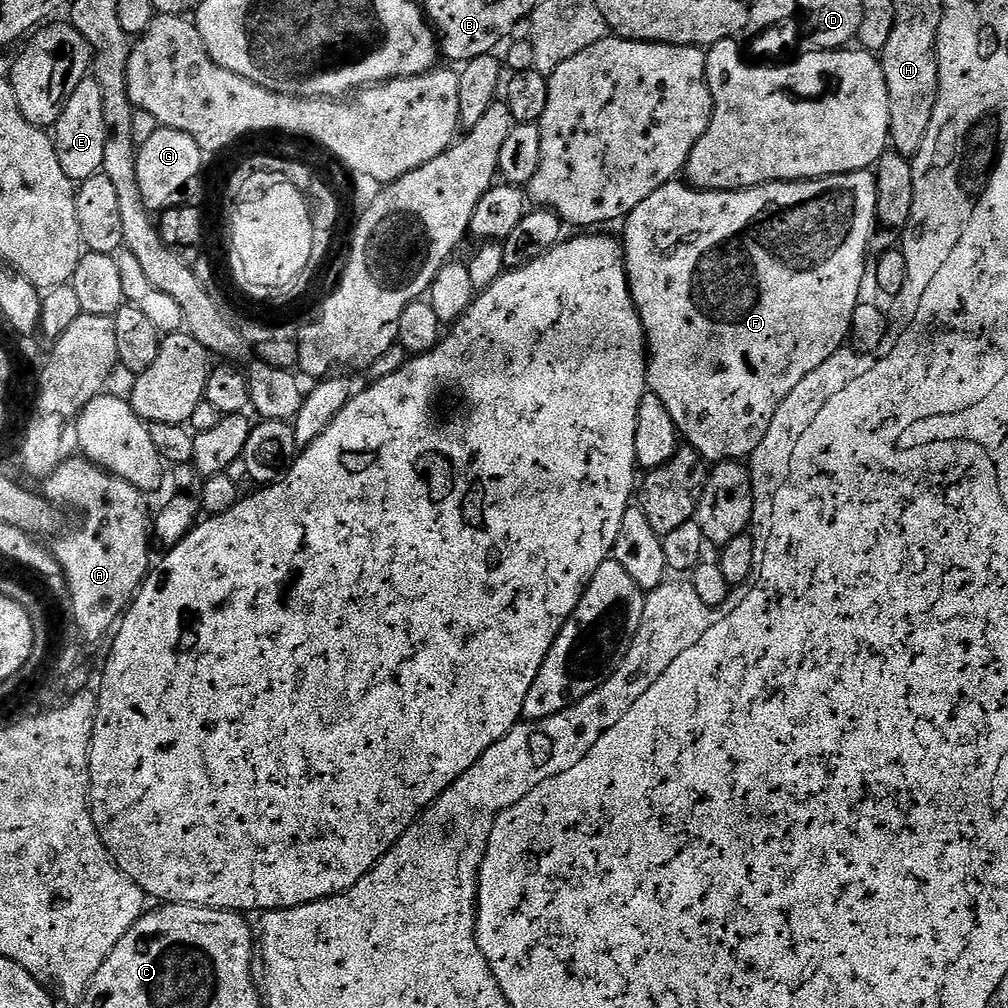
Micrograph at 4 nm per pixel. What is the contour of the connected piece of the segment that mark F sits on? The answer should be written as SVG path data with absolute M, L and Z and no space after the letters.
M871 171L848 172L845 176L823 176L817 180L794 180L791 182L781 182L778 184L760 184L756 188L743 188L737 192L701 192L698 188L693 188L687 182L673 182L662 186L658 190L654 190L654 194L650 194L650 198L646 198L646 202L642 202L642 206L638 206L623 221L624 236L622 235L622 247L624 249L624 265L628 271L628 285L630 286L630 294L632 301L636 304L636 309L640 315L640 320L644 323L644 334L646 337L646 351L648 353L648 383L650 385L651 395L662 398L662 406L666 406L666 410L670 410L670 418L674 418L676 430L686 441L687 447L695 450L698 455L706 462L723 462L725 460L735 460L744 462L755 452L756 447L762 442L762 438L766 438L766 434L770 430L770 426L774 422L774 416L778 413L778 408L782 406L782 402L786 401L787 396L792 390L808 374L817 370L818 366L822 366L831 355L837 350L845 347L846 341L850 336L850 328L852 315L857 304L861 303L860 287L864 284L864 267L869 267L870 256L868 260L868 244L873 243L874 231L872 227L877 227L876 219L876 203L878 202L878 186L876 185L875 175Z

